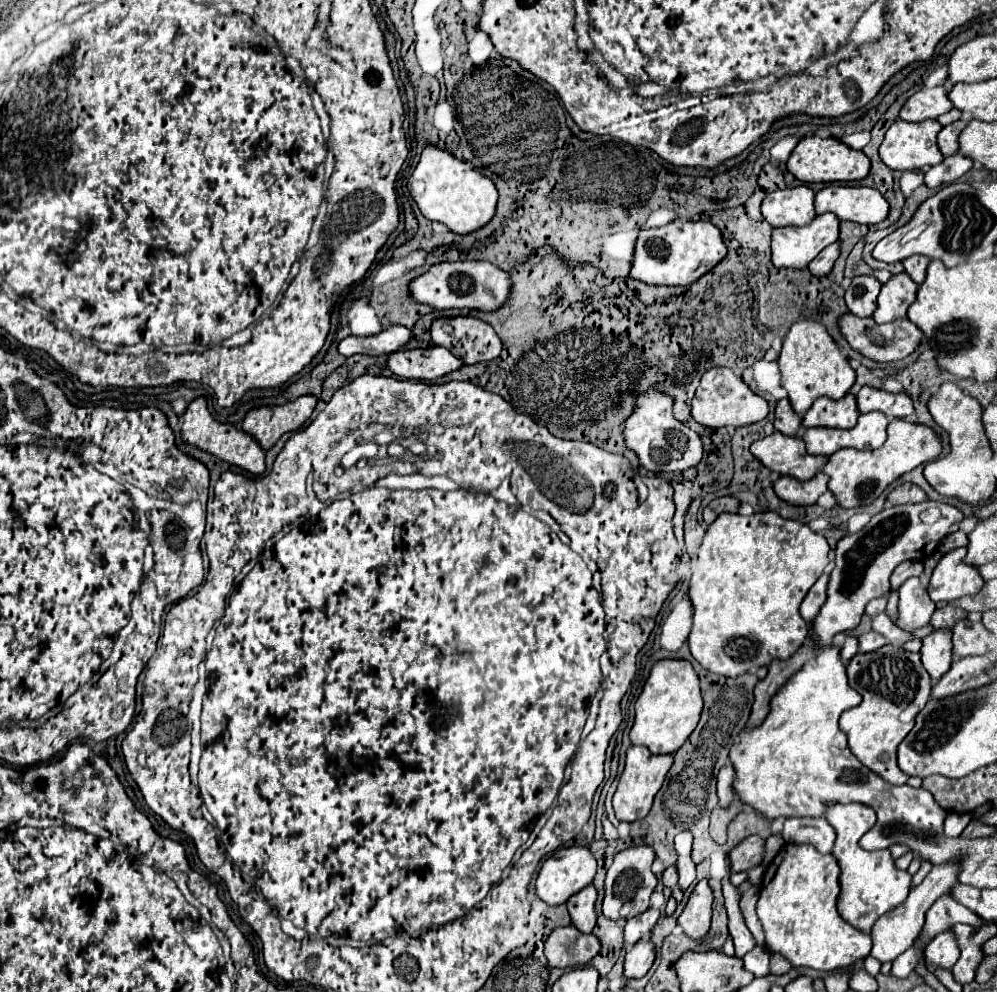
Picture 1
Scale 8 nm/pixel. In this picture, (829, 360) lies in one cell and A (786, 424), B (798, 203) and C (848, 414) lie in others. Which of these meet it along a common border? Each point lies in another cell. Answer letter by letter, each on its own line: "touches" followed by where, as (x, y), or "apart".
A: touches (793, 407)
B: apart
C: touches (841, 397)

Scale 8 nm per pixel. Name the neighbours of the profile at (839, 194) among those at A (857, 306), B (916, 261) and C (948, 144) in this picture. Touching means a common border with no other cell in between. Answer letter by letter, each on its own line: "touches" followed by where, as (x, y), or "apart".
A: apart
B: apart
C: apart

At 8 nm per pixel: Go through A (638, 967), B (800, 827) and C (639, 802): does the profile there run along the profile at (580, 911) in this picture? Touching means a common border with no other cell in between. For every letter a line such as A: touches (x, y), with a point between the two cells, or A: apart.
A: apart
B: apart
C: apart

